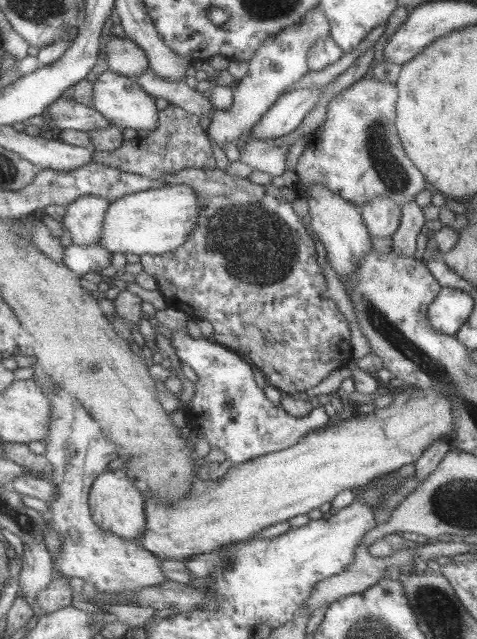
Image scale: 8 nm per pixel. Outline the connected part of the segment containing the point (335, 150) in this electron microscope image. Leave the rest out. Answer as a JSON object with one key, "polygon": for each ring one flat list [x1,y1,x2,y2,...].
{"polygon":[[370,74,339,91,328,102,327,118,310,136,296,163,298,196,304,196,302,188,318,184,358,208,374,196,388,197,402,207,424,190,424,177,404,154,397,135,396,100,395,83]]}

